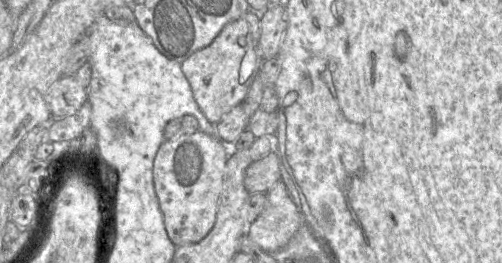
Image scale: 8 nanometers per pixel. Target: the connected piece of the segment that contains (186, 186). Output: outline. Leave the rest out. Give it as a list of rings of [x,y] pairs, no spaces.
[[[200,130],[192,134],[180,133],[174,139],[165,140],[159,147],[153,164],[154,187],[167,234],[176,247],[198,243],[212,230],[229,154],[230,147],[222,140]]]

